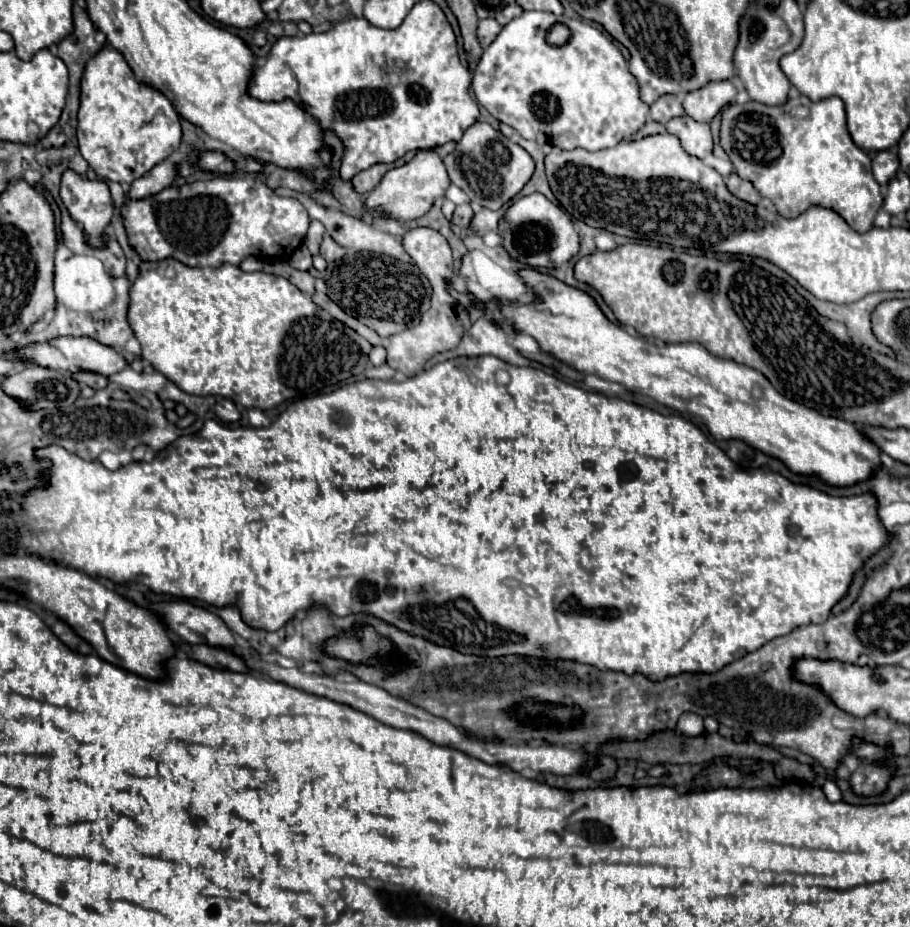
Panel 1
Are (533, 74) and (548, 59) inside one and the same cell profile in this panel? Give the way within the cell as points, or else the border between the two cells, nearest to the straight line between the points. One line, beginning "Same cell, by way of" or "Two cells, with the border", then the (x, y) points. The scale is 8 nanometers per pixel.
Same cell, by way of (539, 79)

